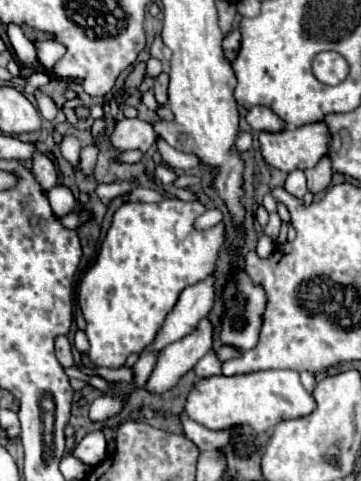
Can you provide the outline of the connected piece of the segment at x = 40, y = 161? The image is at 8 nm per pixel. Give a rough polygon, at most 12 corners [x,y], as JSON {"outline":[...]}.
{"outline":[[33,155],[33,173],[43,190],[57,185],[55,163]]}

